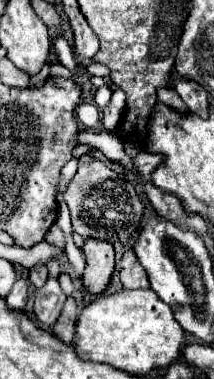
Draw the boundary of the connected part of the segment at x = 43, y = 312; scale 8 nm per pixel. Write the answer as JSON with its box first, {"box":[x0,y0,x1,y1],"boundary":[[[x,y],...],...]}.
{"box":[35,275,65,327],"boundary":[[[49,275],[47,283],[35,291],[35,317],[43,327],[53,327],[61,315],[63,303],[65,303],[65,293],[59,287],[57,281],[59,275]]]}

